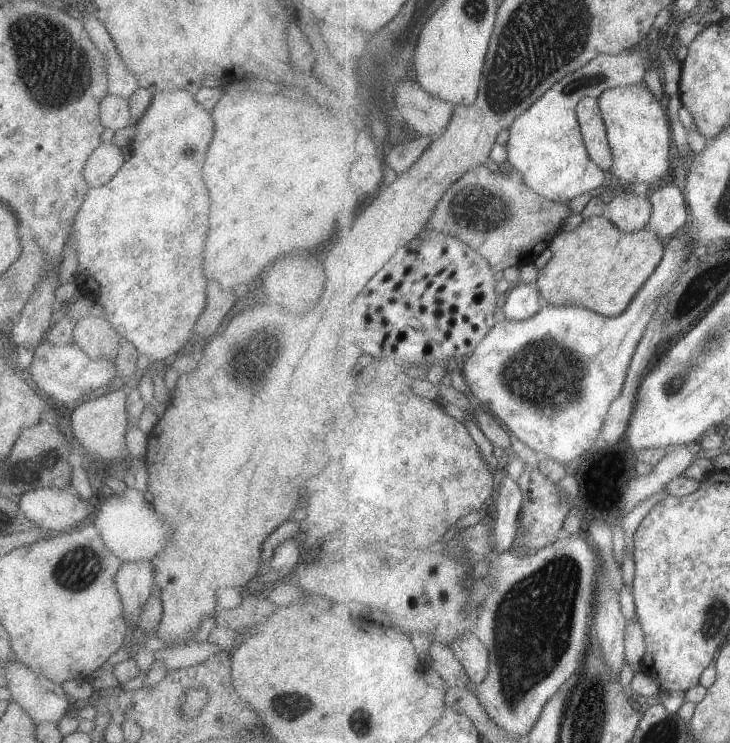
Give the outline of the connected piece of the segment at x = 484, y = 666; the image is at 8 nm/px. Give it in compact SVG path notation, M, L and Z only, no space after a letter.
M471 630L449 642L449 648L463 664L471 682L479 686L489 672L489 648Z

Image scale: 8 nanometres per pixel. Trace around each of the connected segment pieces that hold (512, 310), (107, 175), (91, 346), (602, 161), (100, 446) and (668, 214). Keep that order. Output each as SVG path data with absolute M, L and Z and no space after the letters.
M535 284L511 287L504 305L504 315L509 320L523 321L533 318L544 307L539 288Z
M111 143L99 144L89 154L85 168L83 168L83 180L87 187L101 187L113 178L113 174L123 166L123 156L120 148Z
M85 316L74 322L72 343L77 344L89 358L107 358L117 362L122 338L103 318Z
M594 97L585 98L576 110L589 156L607 174L613 168L613 154L600 110L600 100Z
M110 387L106 394L97 396L79 404L70 416L70 428L77 441L87 452L89 459L99 458L111 466L123 464L129 452L129 445L125 443L125 431L129 429L129 416L125 412L125 389L118 390Z
M674 183L655 192L649 199L653 210L646 230L661 236L661 239L681 230L690 216L685 199L685 194Z

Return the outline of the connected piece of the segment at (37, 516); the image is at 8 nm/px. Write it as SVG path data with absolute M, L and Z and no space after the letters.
M37 488L19 496L17 508L35 526L63 533L80 527L87 506L70 488Z

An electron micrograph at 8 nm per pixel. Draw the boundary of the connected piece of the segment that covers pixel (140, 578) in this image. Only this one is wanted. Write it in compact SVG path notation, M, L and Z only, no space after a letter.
M122 562L122 564L114 579L115 587L122 603L124 620L131 622L136 628L137 614L143 602L150 598L151 588L154 586L151 562Z

